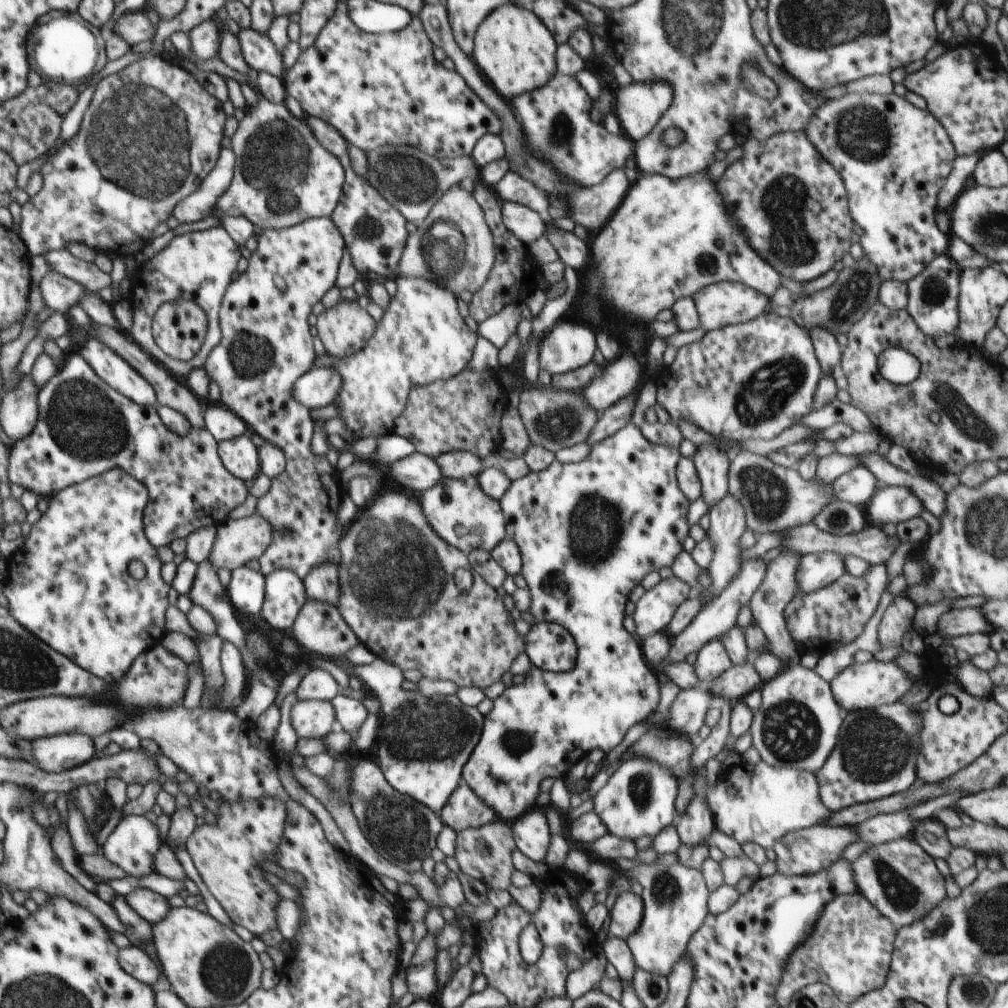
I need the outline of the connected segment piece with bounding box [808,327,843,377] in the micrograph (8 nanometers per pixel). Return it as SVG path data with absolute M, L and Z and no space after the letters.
M816 327L808 332L810 332L815 355L820 363L823 376L833 377L834 369L840 364L843 348L838 344L836 337L827 330Z

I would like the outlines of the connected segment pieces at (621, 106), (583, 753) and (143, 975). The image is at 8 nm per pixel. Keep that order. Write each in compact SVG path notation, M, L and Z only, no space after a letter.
M633 80L617 90L613 112L624 134L638 142L656 126L672 101L673 88L665 80Z
M633 421L612 436L594 444L593 450L585 461L563 463L556 459L544 470L532 471L526 476L512 481L508 490L500 498L503 515L507 522L505 528L507 538L514 539L521 550L521 559L523 560L521 574L525 578L531 594L529 611L538 619L538 622L553 622L564 626L576 641L577 659L572 670L561 673L545 671L533 666L527 673L529 675L527 680L520 685L506 687L503 694L493 700L492 710L485 716L480 740L469 756L468 762L463 766L462 782L466 782L476 793L476 796L494 810L499 820L514 822L526 814L528 810L534 809L536 797L540 793L540 782L544 778L563 779L574 765L577 765L583 758L587 758L587 755L595 748L602 748L605 754L608 754L624 740L624 736L631 726L648 719L660 704L659 682L656 674L645 662L641 651L641 641L636 635L624 629L624 608L626 608L626 602L629 600L628 597L632 589L641 584L648 573L659 571L664 566L671 567L680 551L684 550L682 542L688 536L690 526L687 523L687 512L691 502L678 486L676 469L680 457L678 449L652 444L646 440L636 421Z
M134 944L122 948L120 963L126 972L140 982L148 983L151 987L157 987L160 978L162 978L162 970L158 970L158 963L155 963L144 949Z

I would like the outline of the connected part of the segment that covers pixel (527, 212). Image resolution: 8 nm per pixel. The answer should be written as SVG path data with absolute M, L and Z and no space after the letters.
M503 201L501 204L504 226L525 245L546 234L547 224L540 214L518 203Z

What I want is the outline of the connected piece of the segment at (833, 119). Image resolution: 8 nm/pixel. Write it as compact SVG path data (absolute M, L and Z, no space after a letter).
M869 92L844 93L841 97L828 99L825 103L822 103L822 106L819 106L814 111L813 116L810 117L810 120L806 123L806 128L803 131L806 133L808 140L814 145L814 148L816 148L842 177L848 194L850 216L853 218L853 221L864 230L864 234L860 237L860 244L865 252L865 256L868 257L870 262L874 263L881 281L908 282L917 274L920 274L934 258L947 252L950 236L940 231L934 219L938 208L936 196L938 196L940 188L944 186L948 174L952 172L952 166L954 166L954 159L957 157L957 154L946 129L930 111L918 109L908 102L906 97L900 97L893 92L887 95Z

